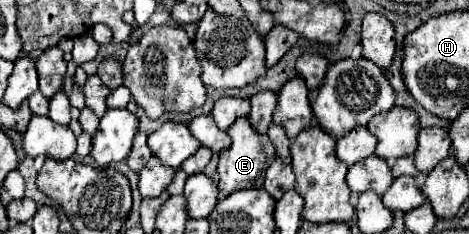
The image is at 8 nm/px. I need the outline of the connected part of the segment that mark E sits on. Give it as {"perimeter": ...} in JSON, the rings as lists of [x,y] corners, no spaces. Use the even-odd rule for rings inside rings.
{"perimeter":[[[238,118],[228,128],[228,134],[232,138],[232,146],[228,150],[224,150],[224,154],[220,154],[220,162],[218,162],[218,190],[220,190],[220,198],[224,198],[224,196],[228,196],[228,194],[232,194],[236,190],[242,190],[242,188],[262,186],[266,170],[276,158],[276,150],[272,146],[272,142],[268,140],[268,136],[256,134],[248,126],[248,118]]]}

